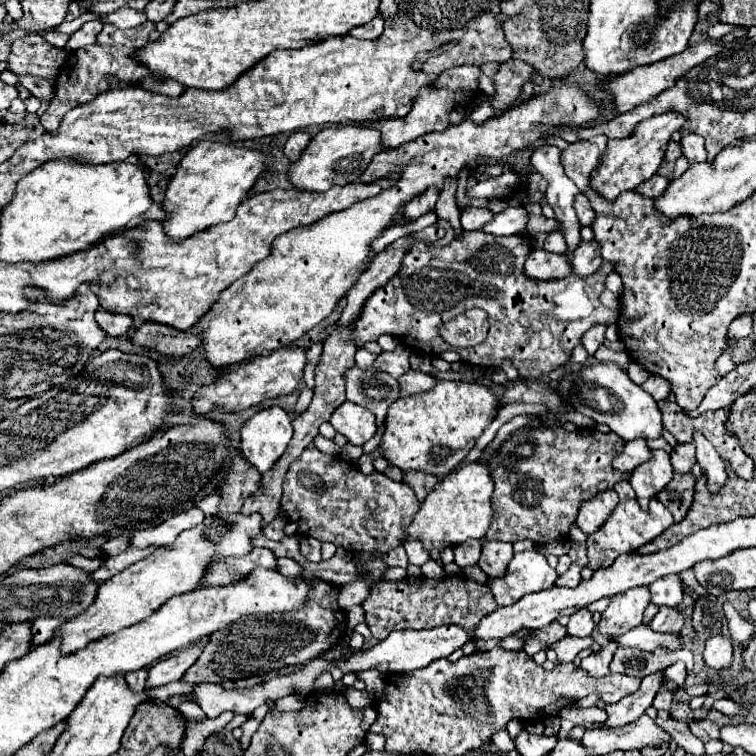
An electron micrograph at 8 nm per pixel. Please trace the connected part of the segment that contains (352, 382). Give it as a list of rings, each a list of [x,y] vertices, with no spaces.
[[[372,367],[348,369],[348,373],[346,373],[346,399],[356,405],[362,405],[374,413],[376,425],[378,425],[376,433],[384,433],[388,407],[398,397],[400,397],[400,385],[388,373],[376,371]]]

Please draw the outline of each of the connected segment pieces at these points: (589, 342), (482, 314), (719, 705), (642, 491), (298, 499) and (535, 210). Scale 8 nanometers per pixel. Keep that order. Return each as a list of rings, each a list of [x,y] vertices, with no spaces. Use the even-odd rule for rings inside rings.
[[[594,325],[592,329],[586,331],[586,335],[582,337],[582,345],[586,347],[586,351],[590,355],[594,355],[594,351],[600,347],[600,343],[604,341],[604,333],[606,333],[606,325]]]
[[[470,309],[440,327],[440,335],[452,347],[474,347],[486,339],[486,311]]]
[[[723,698],[720,699],[712,705],[712,709],[716,709],[727,716],[734,716],[737,714],[742,714],[746,711],[744,705],[734,702],[732,700]]]
[[[662,449],[654,451],[650,461],[634,469],[630,485],[636,491],[636,499],[644,511],[648,509],[650,499],[656,497],[672,481],[672,475],[674,471],[670,465],[670,455]]]
[[[310,443],[302,457],[290,465],[282,495],[282,511],[290,517],[290,521],[296,521],[300,525],[300,535],[316,537],[318,541],[330,541],[334,545],[344,545],[350,553],[360,551],[378,551],[386,553],[398,545],[402,545],[404,537],[402,531],[406,525],[410,525],[414,513],[418,511],[418,499],[414,497],[414,491],[402,483],[392,481],[384,473],[372,471],[370,475],[364,475],[356,463],[344,461],[340,455],[328,455],[316,449],[314,443]]]
[[[530,203],[528,205],[528,211],[530,211],[530,221],[528,221],[528,227],[526,231],[530,235],[540,235],[540,233],[548,233],[548,231],[554,231],[554,229],[560,229],[560,221],[554,221],[554,219],[546,219],[540,211],[540,203]]]

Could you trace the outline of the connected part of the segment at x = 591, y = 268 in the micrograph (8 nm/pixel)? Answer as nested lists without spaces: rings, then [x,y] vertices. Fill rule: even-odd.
[[[596,239],[592,241],[580,241],[578,247],[572,253],[572,265],[574,265],[574,273],[588,277],[592,275],[600,265],[602,265],[602,255],[600,255],[600,243]]]

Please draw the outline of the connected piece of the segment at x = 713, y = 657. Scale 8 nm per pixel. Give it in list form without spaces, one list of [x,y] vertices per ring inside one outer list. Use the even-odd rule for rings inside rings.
[[[718,633],[718,635],[710,635],[706,639],[706,649],[704,649],[704,667],[710,671],[728,671],[732,667],[732,641],[730,637]]]

